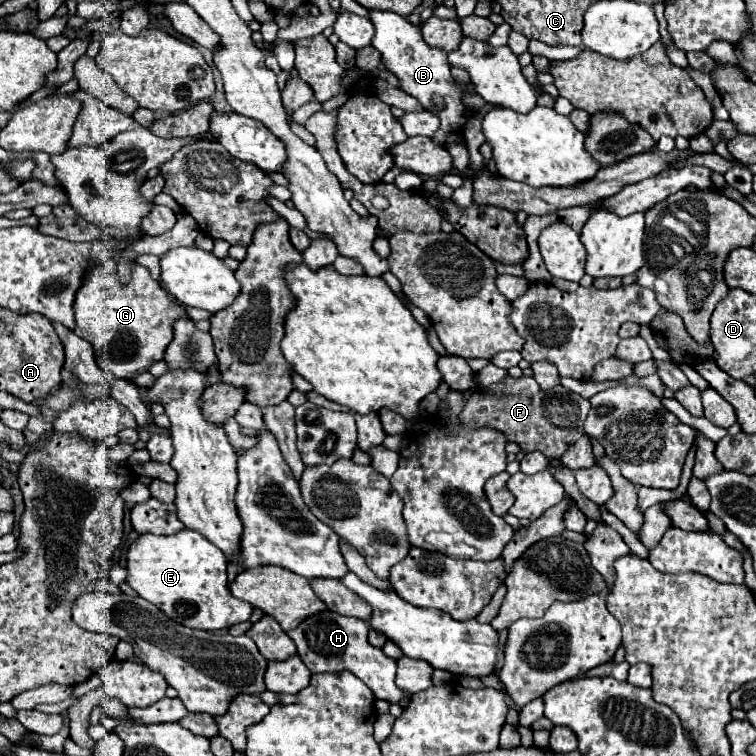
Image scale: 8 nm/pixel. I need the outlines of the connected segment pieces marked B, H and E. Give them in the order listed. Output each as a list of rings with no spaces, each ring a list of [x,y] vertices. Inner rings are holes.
[[[369,9],[369,19],[375,25],[375,35],[373,35],[371,45],[381,53],[385,67],[391,73],[395,73],[395,77],[401,81],[401,89],[417,97],[427,111],[437,113],[441,119],[441,129],[433,135],[433,141],[439,145],[445,145],[445,139],[451,131],[455,133],[463,131],[467,115],[469,115],[469,111],[461,103],[461,87],[457,87],[451,77],[447,53],[441,49],[429,47],[421,37],[421,29],[409,23],[407,17],[401,17],[393,11]]]
[[[321,611],[307,621],[301,621],[297,629],[287,631],[287,635],[295,641],[297,653],[301,661],[313,671],[313,673],[337,673],[337,671],[351,671],[355,677],[359,677],[377,699],[387,699],[391,703],[401,703],[403,707],[407,705],[409,697],[395,685],[395,671],[397,665],[391,657],[385,657],[385,653],[377,647],[373,647],[365,633],[369,633],[369,627],[361,619],[353,617],[343,617],[333,611]]]
[[[181,529],[173,535],[139,535],[127,551],[127,585],[137,591],[139,597],[157,605],[169,619],[183,623],[185,627],[199,631],[219,631],[229,629],[235,623],[247,621],[253,607],[241,599],[235,599],[227,589],[227,557],[213,543],[209,543],[201,533]]]

